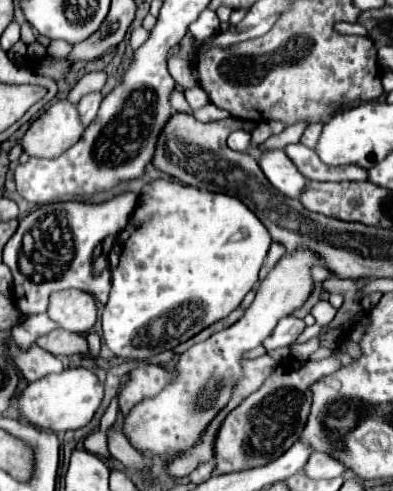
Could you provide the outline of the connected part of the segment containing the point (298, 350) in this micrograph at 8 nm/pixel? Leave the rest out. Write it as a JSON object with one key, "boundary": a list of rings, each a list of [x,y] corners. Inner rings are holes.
{"boundary":[[[314,337],[303,344],[291,346],[291,355],[300,361],[306,361],[311,353],[315,352],[320,346],[319,337]]]}

